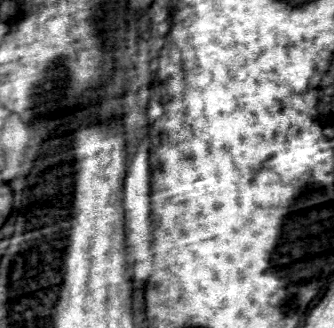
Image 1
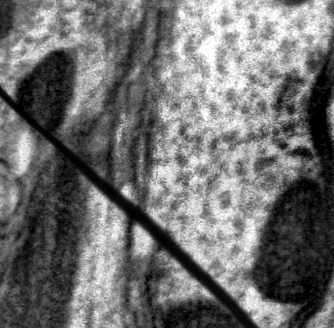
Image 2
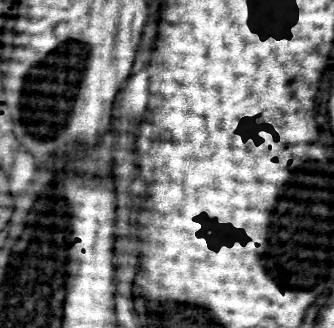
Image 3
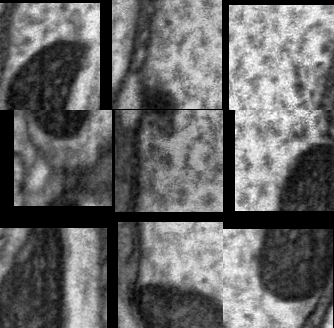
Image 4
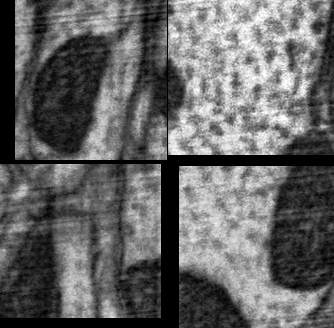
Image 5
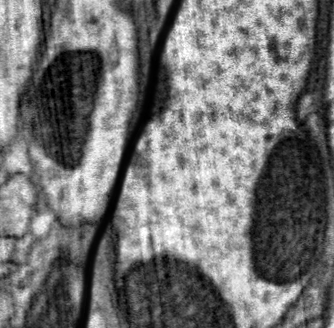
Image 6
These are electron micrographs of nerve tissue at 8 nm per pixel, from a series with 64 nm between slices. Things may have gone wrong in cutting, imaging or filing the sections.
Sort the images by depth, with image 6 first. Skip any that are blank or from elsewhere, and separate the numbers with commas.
6, 5, 4, 3, 2, 1

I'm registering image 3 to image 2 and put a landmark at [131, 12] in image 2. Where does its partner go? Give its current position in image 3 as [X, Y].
[135, 8]

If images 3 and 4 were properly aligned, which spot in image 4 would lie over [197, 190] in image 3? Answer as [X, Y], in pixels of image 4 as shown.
[200, 183]

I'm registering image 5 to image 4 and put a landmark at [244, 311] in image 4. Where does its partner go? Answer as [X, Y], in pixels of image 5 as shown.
[256, 303]

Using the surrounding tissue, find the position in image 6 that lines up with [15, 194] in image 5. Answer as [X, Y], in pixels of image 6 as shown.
[37, 211]

